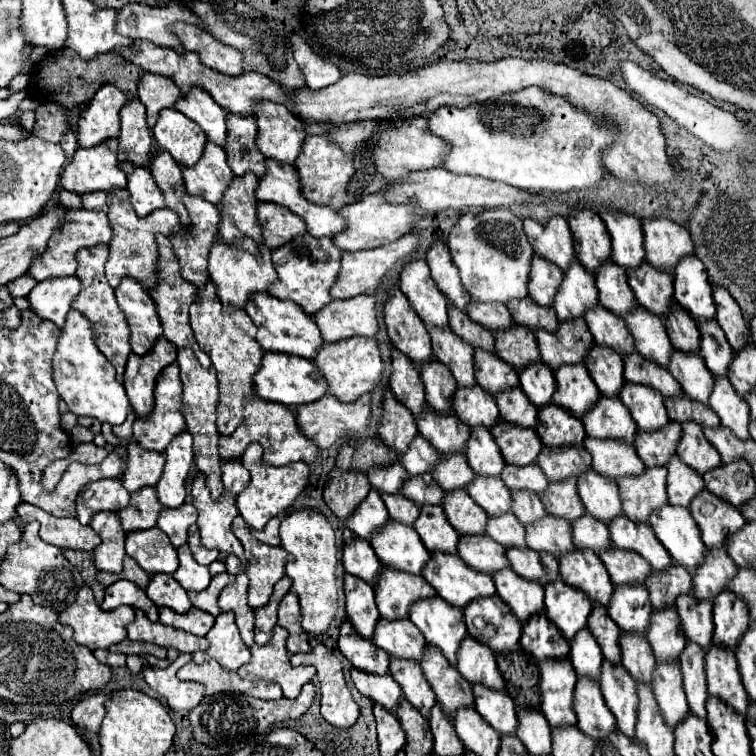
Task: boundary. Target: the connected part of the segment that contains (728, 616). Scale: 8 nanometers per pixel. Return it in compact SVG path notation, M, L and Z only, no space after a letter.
M724 590L720 596L716 596L714 602L714 644L734 648L742 634L748 630L748 608L740 604L738 596L732 596L732 592Z

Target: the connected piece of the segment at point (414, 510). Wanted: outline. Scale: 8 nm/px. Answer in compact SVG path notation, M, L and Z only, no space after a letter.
M382 496L388 512L390 512L390 518L392 520L398 520L398 522L404 522L408 526L414 524L416 516L420 514L418 506L412 504L412 500L408 500L406 496Z

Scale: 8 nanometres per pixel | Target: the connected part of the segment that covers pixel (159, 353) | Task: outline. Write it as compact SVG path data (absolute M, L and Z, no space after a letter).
M158 338L148 354L132 354L126 364L124 388L136 416L148 416L154 406L154 384L162 368L176 360L176 346L164 338Z

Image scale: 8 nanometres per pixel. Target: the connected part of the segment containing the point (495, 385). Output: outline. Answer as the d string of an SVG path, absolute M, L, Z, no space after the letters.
M474 352L474 376L476 382L492 394L518 386L518 372L512 364L504 364L504 360L488 356L486 352Z

